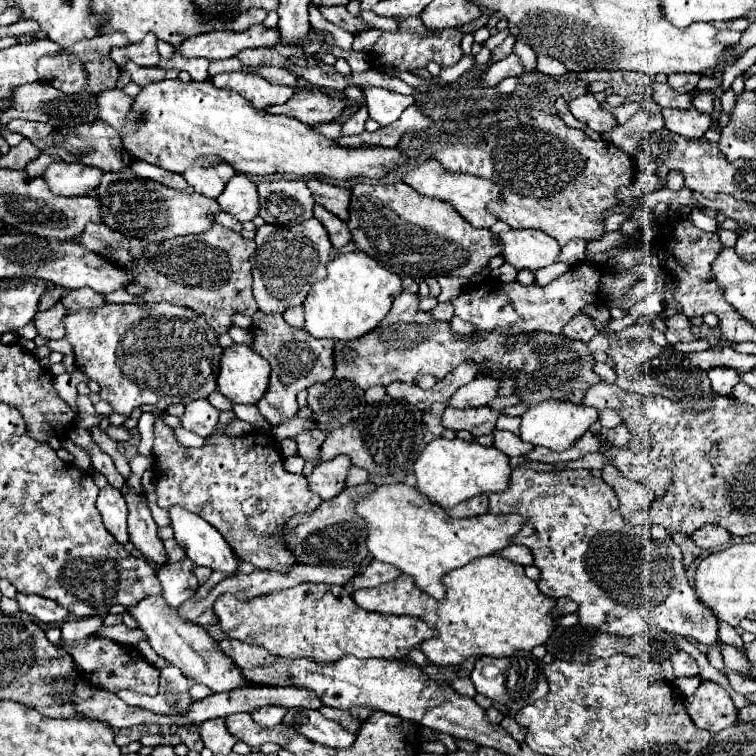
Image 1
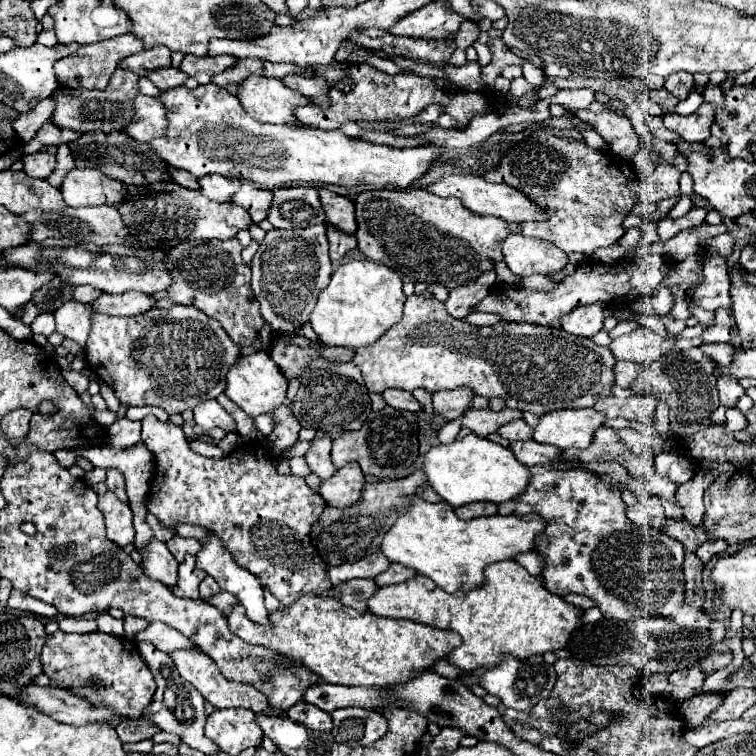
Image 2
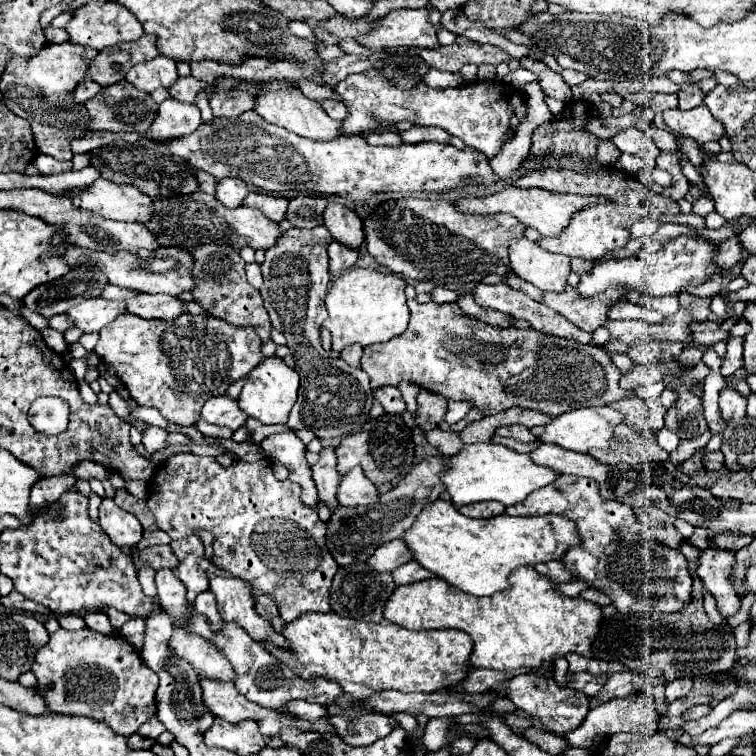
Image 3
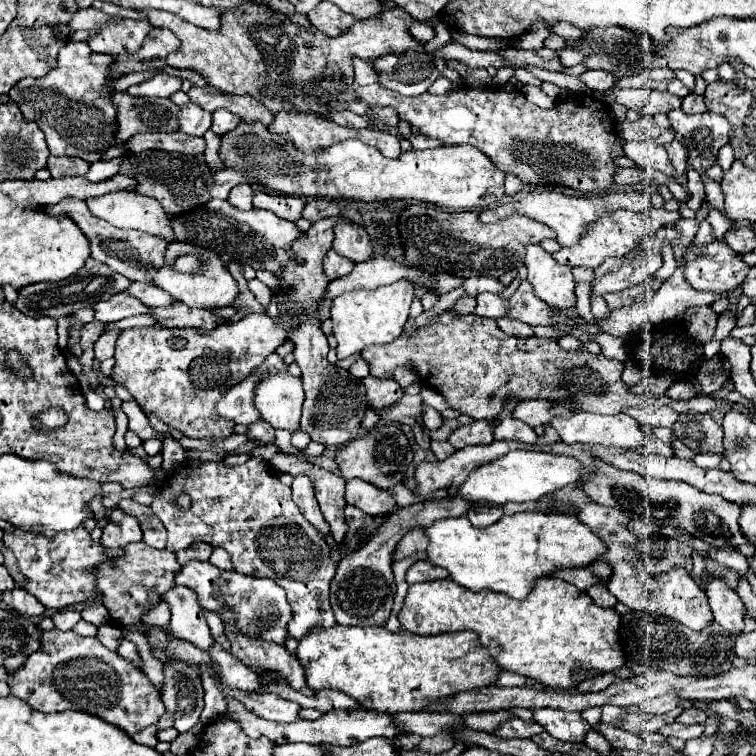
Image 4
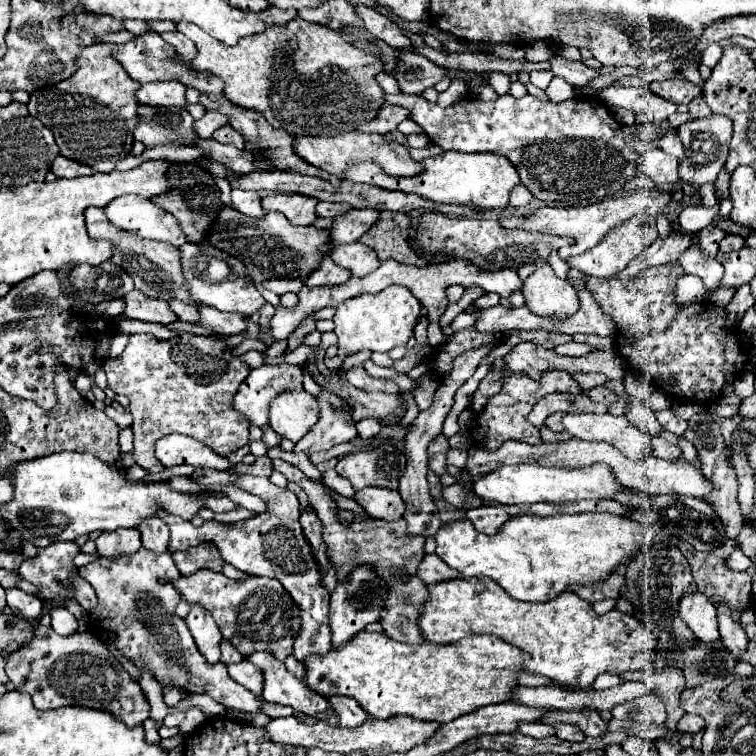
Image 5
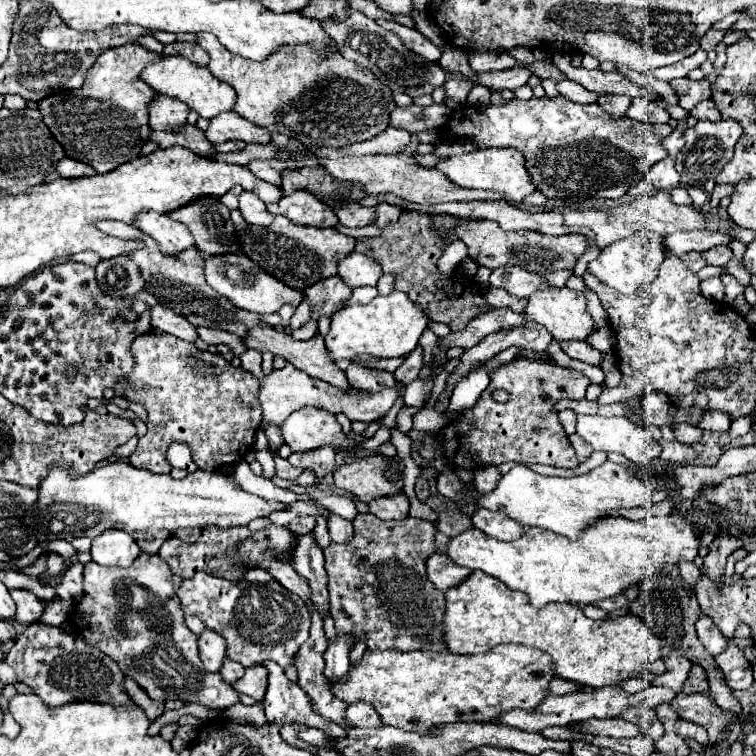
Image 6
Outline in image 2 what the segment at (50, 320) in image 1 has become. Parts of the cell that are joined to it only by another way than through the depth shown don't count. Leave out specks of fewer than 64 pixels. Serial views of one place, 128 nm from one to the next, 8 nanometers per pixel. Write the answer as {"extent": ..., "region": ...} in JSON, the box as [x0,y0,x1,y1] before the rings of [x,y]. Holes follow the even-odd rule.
{"extent":[54,300,90,350],"region":[[[68,300],[54,312],[56,318],[56,332],[60,332],[64,338],[70,338],[80,344],[82,350],[86,346],[86,338],[90,332],[90,306],[80,304],[76,300]]]}

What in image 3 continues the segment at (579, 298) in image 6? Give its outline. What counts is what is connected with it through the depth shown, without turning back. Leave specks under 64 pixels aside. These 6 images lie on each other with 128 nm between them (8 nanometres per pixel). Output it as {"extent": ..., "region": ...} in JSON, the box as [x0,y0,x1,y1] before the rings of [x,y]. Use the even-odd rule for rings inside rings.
{"extent":[508,238,570,292],"region":[[[516,238],[508,246],[510,268],[522,280],[538,286],[540,290],[562,292],[570,274],[570,258],[540,248],[536,242]]]}

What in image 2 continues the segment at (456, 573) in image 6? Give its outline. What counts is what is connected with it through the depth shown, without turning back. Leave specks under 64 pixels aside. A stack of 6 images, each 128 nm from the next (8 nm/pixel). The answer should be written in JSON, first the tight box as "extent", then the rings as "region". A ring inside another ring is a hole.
{"extent":[374,564,416,588],"region":[[[390,564],[388,570],[384,570],[382,574],[378,574],[378,576],[374,578],[374,582],[382,588],[382,586],[390,586],[390,584],[400,584],[400,582],[412,578],[414,574],[416,574],[416,572],[412,572],[410,568],[404,568],[404,566],[400,566],[400,564]]]}

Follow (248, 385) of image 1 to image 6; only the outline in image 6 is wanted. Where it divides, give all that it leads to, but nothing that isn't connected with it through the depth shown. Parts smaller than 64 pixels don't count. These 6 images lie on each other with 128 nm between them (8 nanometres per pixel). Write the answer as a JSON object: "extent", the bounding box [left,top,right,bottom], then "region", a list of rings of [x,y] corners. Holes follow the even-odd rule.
{"extent":[280,408,356,452],"region":[[[300,408],[292,412],[280,426],[280,432],[292,452],[304,452],[326,444],[338,446],[340,450],[356,446],[354,440],[344,436],[334,414],[322,408]]]}

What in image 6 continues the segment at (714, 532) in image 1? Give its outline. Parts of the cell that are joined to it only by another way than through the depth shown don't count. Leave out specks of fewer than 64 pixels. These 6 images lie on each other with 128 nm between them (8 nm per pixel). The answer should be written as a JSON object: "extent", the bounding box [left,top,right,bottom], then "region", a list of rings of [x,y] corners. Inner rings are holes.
{"extent":[716,638,752,690],"region":[[[728,638],[728,648],[716,656],[716,662],[720,670],[724,672],[726,684],[734,690],[746,690],[752,684],[752,664],[744,658],[744,652],[734,644],[732,638]]]}

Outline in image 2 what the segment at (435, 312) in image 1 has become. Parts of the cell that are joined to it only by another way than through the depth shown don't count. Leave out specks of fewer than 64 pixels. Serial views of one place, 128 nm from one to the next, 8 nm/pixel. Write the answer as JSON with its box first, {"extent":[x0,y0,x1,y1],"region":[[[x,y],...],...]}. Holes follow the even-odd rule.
{"extent":[446,272,496,318],"region":[[[484,272],[484,276],[478,276],[476,280],[472,280],[472,284],[464,284],[458,288],[450,290],[450,296],[446,300],[446,312],[454,318],[464,318],[466,314],[470,314],[470,310],[484,298],[488,296],[490,288],[494,286],[496,280],[496,272]]]}

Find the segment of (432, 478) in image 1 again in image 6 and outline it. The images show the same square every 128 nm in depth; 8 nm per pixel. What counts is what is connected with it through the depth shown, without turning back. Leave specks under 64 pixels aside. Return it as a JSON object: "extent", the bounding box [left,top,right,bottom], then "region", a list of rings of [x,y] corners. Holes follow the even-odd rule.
{"extent":[480,460,652,538],"region":[[[606,460],[592,472],[574,478],[540,476],[526,466],[514,466],[498,480],[496,488],[480,500],[480,506],[488,510],[500,510],[506,516],[518,520],[522,526],[538,526],[564,534],[566,538],[576,538],[596,518],[610,516],[612,510],[648,506],[650,502],[652,494],[648,484],[632,476],[620,464]]]}

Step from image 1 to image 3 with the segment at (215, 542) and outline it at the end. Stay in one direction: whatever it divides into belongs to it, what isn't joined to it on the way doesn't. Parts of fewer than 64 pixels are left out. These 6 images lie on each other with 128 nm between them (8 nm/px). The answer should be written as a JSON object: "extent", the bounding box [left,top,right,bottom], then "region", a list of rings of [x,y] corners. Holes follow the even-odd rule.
{"extent":[210,576,288,648],"region":[[[212,576],[210,590],[216,594],[218,610],[222,620],[236,622],[242,626],[256,642],[268,640],[274,646],[288,648],[288,640],[274,630],[268,620],[260,620],[256,604],[252,604],[252,584],[240,578]]]}

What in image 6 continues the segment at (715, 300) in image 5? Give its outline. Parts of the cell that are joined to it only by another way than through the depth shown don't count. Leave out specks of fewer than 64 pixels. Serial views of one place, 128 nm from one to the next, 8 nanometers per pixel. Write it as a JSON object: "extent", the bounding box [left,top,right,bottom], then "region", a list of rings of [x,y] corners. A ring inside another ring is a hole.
{"extent":[722,274,744,304],"region":[[[724,274],[722,276],[722,282],[724,282],[724,302],[726,304],[732,304],[732,300],[736,300],[736,296],[742,296],[744,294],[742,284],[738,284],[738,280],[734,276]]]}

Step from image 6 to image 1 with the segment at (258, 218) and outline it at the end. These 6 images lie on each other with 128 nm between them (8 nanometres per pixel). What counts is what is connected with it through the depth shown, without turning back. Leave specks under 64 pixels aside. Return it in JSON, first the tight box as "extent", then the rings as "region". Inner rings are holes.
{"extent":[182,156,234,198],"region":[[[204,156],[204,160],[198,160],[188,168],[182,176],[184,180],[194,188],[194,192],[200,192],[208,198],[218,198],[228,182],[228,178],[234,174],[230,164],[214,164],[214,156]]]}

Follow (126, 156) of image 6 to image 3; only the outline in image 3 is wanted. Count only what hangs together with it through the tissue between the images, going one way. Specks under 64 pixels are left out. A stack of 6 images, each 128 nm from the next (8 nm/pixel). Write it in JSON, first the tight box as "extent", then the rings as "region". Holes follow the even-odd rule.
{"extent":[4,42,98,160],"region":[[[64,42],[48,44],[42,48],[42,52],[30,58],[12,56],[12,60],[8,60],[4,72],[4,100],[10,102],[10,110],[16,116],[22,116],[30,122],[36,148],[42,154],[48,154],[56,160],[72,160],[70,140],[88,130],[88,114],[82,114],[82,104],[74,102],[68,92],[72,92],[74,86],[84,80],[88,60],[92,60],[96,54],[98,52],[92,48]]]}

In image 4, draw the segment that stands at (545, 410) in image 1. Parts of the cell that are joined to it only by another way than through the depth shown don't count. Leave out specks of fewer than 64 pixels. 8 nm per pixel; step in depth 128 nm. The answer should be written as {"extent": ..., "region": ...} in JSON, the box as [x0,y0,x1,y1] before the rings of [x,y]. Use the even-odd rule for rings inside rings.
{"extent":[550,412,644,448],"region":[[[574,412],[568,418],[552,418],[550,426],[566,444],[606,444],[618,448],[638,448],[644,442],[640,422],[628,414],[604,416],[594,412]]]}

